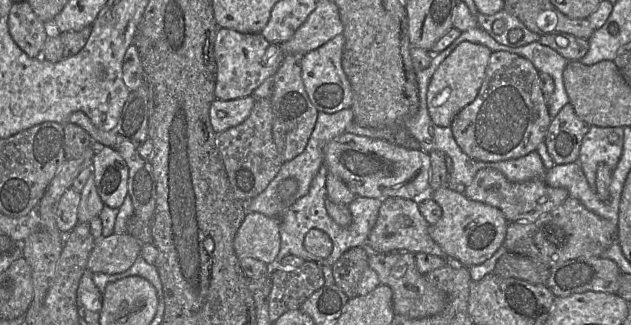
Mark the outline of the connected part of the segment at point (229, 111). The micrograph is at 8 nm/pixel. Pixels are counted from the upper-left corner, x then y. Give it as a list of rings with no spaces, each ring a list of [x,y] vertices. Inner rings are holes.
[[[252,96],[234,100],[215,99],[210,107],[210,121],[217,134],[244,122],[250,115],[256,98]]]

